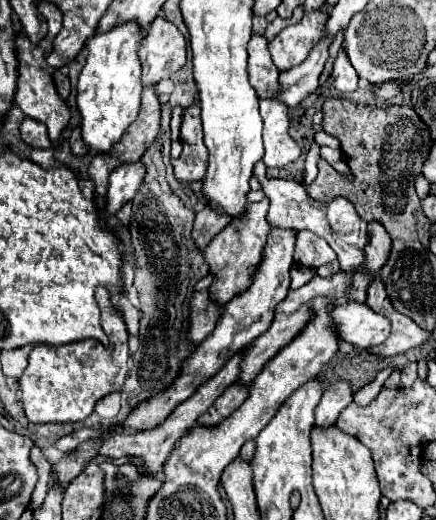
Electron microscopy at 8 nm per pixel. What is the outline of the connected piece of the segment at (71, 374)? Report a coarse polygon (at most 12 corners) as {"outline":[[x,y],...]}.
{"outline":[[106,287],[96,339],[36,345],[20,377],[32,423],[84,421],[128,373],[128,329]]}

